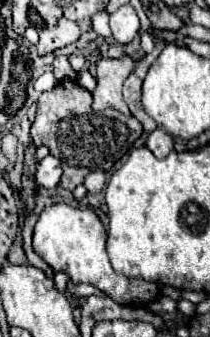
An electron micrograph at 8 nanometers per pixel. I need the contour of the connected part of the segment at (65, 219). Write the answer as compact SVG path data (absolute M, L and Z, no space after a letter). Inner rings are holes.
M55 203L51 207L45 207L39 213L39 219L33 231L33 251L53 271L67 273L73 283L95 285L119 305L143 307L151 303L157 297L159 287L145 279L135 279L135 277L125 277L125 275L115 273L107 257L105 239L107 239L105 227L91 209L75 209L75 207L69 207L67 203Z

